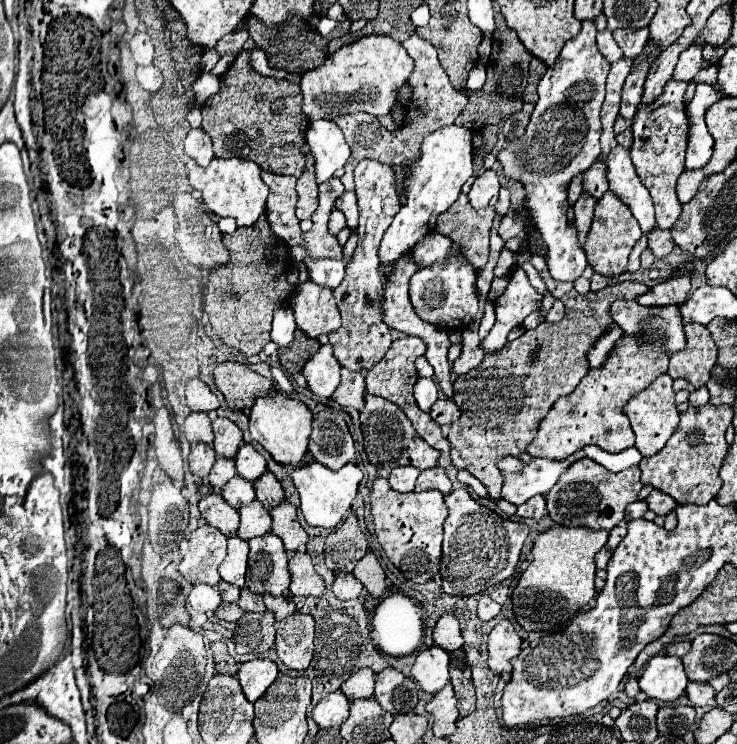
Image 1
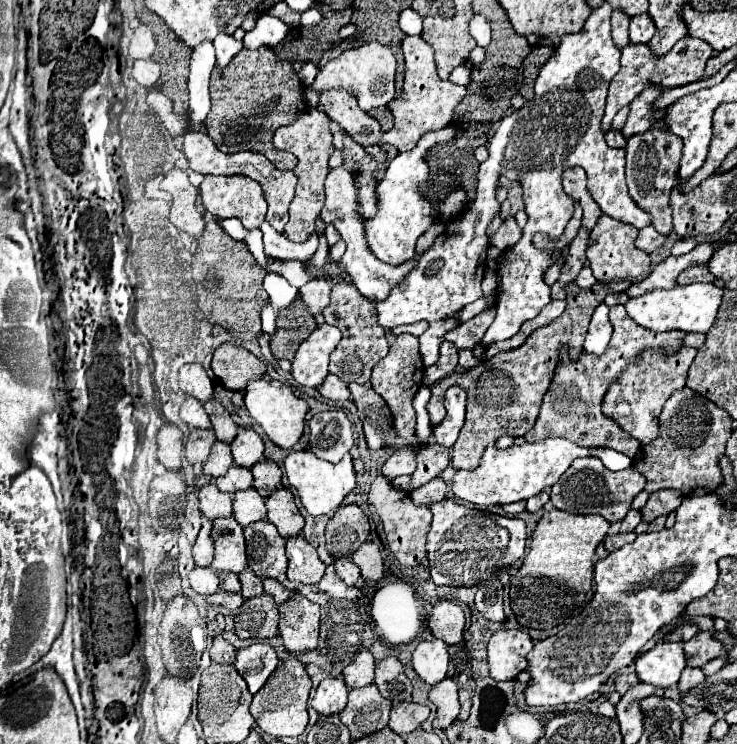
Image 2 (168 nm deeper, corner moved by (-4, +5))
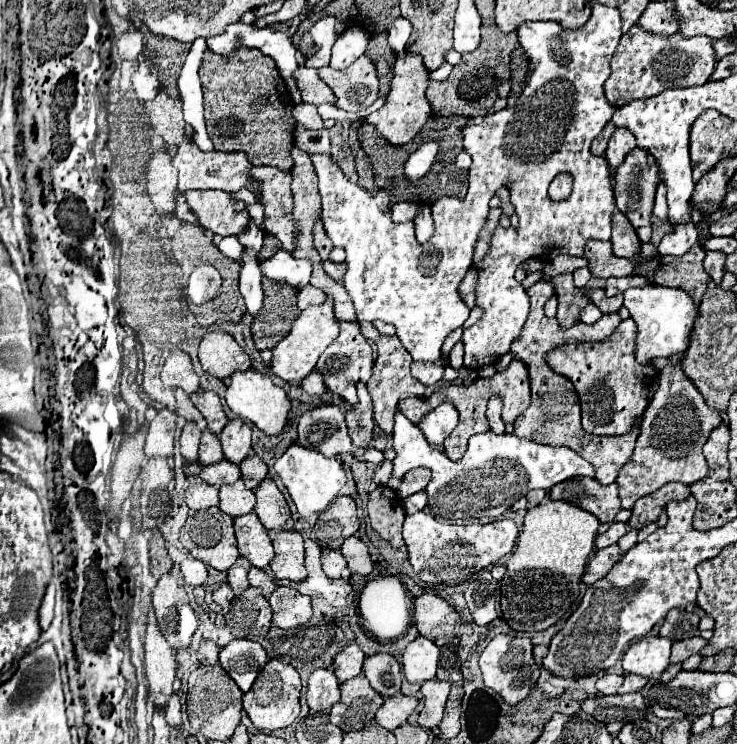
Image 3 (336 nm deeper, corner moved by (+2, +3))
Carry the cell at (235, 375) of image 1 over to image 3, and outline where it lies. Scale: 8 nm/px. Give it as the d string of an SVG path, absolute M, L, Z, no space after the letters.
M207 332L199 346L199 362L203 370L219 380L227 380L233 372L251 368L251 358L225 332Z

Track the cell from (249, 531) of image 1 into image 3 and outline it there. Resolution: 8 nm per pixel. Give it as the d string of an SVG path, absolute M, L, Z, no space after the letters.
M237 480L235 484L223 484L219 488L219 498L219 508L231 518L249 514L255 506L255 494L249 488L245 488L243 480Z

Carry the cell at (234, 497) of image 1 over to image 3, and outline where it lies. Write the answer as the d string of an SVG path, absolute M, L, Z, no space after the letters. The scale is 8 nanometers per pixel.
M221 460L217 464L205 466L201 470L201 478L203 482L211 484L211 486L221 486L221 484L233 484L241 478L241 470L237 464L229 462L229 460Z

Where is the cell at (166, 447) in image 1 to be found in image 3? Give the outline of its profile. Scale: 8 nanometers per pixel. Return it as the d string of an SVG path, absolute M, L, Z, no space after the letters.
M167 408L159 410L149 424L145 454L149 458L173 456L173 442L175 442L175 428L177 428L177 414L169 412Z

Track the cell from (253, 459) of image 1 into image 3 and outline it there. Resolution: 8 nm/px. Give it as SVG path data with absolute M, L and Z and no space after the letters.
M231 420L225 430L219 434L221 444L223 444L223 454L229 462L241 464L245 456L253 454L251 448L251 426L245 424L243 420Z

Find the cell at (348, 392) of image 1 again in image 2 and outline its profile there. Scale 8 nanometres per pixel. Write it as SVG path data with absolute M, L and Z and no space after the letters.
M333 374L323 380L323 384L317 388L319 394L327 400L349 400L351 394L347 390L347 384L341 378L335 378Z

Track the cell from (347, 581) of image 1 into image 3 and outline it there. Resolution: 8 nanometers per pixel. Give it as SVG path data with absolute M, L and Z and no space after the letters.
M323 550L323 554L321 554L321 562L323 562L323 570L325 570L325 574L327 574L329 578L333 578L333 580L341 578L341 572L347 568L345 558L341 556L339 550Z

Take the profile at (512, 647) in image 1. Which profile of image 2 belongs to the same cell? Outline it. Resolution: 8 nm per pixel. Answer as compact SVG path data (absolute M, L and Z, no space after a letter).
M497 630L489 644L489 670L497 682L515 680L519 672L527 668L527 654L533 648L533 640L523 630Z

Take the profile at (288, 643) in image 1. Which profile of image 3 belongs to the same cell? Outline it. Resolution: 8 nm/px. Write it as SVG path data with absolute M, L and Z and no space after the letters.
M277 586L269 596L269 604L273 610L273 626L281 630L291 630L311 620L311 604L307 604L307 596L299 594L291 586Z

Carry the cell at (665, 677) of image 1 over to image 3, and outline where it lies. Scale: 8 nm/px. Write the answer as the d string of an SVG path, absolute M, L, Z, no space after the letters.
M645 636L635 642L623 656L623 670L645 678L659 678L669 662L671 640L663 636Z

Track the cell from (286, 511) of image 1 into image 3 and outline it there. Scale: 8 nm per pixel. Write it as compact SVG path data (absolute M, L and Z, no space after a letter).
M265 480L257 488L257 504L255 504L255 514L259 516L261 524L267 530L281 530L285 522L291 518L291 510L285 502L285 496L277 488L273 480Z

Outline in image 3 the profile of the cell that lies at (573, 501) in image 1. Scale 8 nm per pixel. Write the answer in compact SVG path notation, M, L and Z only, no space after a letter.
M573 478L555 484L547 496L551 500L563 500L575 504L599 518L599 522L615 522L615 514L621 510L619 484L597 484L595 478Z

